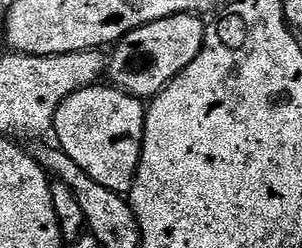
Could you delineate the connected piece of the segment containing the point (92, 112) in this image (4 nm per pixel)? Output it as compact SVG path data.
M92 84L81 88L70 95L56 110L53 121L53 134L57 136L58 147L64 151L79 168L87 172L96 183L111 188L120 194L132 189L133 178L137 172L142 154L142 136L144 134L144 103L131 95L122 92L111 84Z

